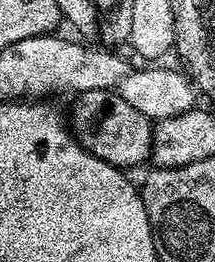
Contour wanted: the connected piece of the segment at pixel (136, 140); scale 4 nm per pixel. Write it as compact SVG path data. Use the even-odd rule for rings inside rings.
M114 89L85 91L74 100L71 114L69 110L69 129L90 154L120 168L139 166L150 159L152 119L137 112L137 108L123 100L118 92Z

